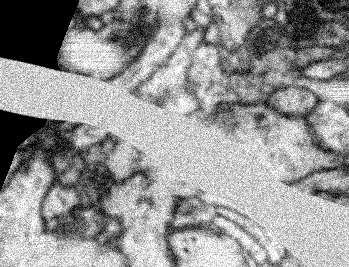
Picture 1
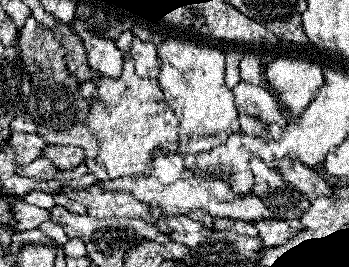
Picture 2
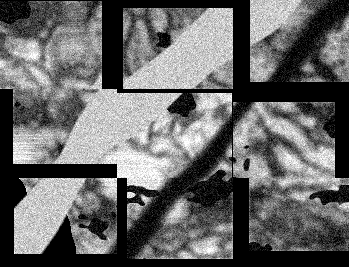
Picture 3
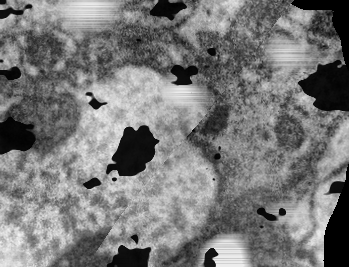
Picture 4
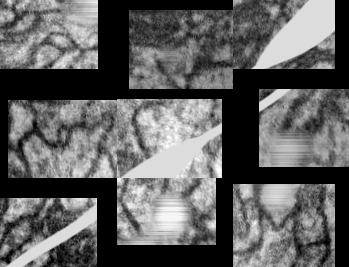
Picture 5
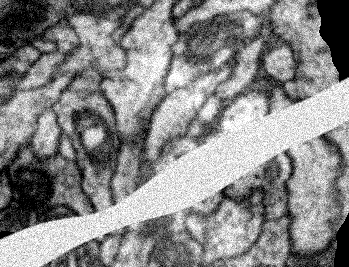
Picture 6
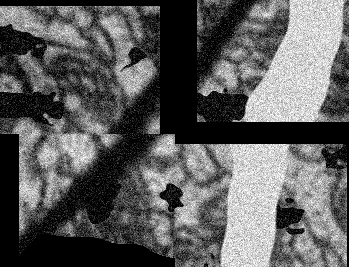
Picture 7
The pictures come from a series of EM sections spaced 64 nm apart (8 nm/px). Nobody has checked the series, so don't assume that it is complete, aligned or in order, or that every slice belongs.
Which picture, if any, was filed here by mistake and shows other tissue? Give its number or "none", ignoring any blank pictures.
4

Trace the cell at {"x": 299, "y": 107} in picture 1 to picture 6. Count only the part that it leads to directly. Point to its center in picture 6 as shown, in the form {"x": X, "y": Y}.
{"x": 65, "y": 147}

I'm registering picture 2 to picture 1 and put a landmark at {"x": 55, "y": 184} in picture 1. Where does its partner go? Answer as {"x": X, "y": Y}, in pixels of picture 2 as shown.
{"x": 258, "y": 238}

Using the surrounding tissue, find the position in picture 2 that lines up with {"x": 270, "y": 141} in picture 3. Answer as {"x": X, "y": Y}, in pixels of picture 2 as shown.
{"x": 243, "y": 140}

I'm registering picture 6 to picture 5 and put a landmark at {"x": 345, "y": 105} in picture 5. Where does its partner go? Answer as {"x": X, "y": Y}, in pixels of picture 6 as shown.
{"x": 264, "y": 84}

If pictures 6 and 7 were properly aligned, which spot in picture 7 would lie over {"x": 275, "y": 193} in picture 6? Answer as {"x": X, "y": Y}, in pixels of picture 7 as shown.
{"x": 56, "y": 190}

